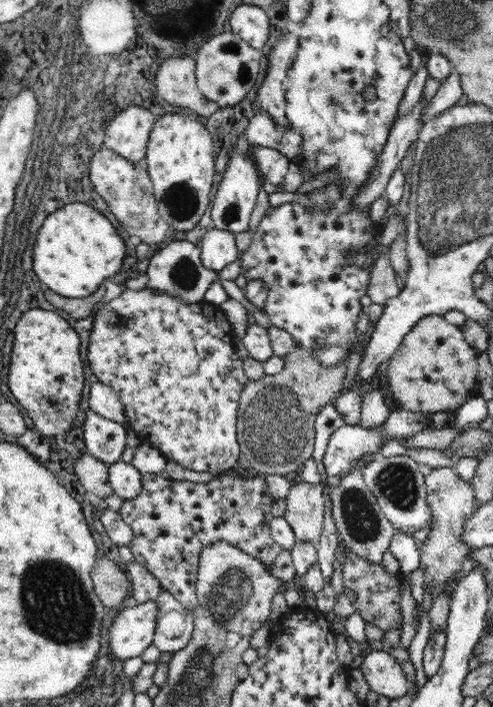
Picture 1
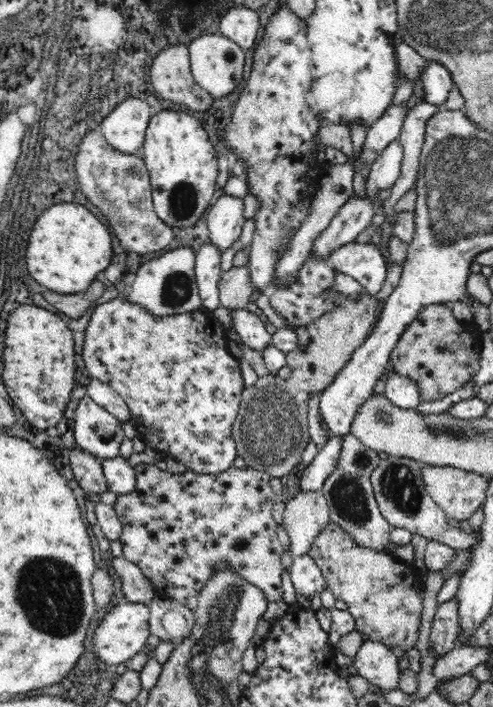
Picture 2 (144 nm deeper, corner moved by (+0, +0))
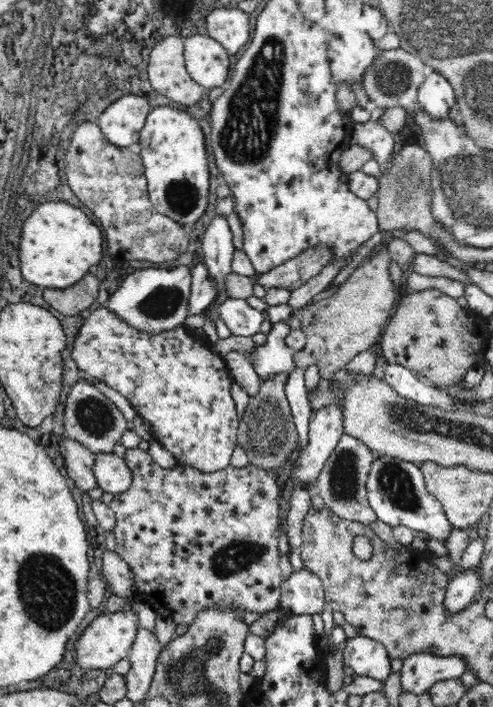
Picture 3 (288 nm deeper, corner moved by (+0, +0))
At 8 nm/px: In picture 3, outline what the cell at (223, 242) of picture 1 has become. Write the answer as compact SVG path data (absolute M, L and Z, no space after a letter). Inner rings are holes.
M202 260L192 270L192 296L188 304L188 316L202 314L212 302L216 302L216 294L218 294L216 282L214 278L210 278L208 268L204 266L204 260Z

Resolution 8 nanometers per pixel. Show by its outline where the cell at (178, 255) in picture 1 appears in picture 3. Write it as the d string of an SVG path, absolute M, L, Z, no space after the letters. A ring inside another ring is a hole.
M158 266L138 270L134 274L126 274L108 298L108 308L126 324L146 332L146 334L160 334L162 330L174 330L188 318L188 304L192 296L192 270L188 266Z

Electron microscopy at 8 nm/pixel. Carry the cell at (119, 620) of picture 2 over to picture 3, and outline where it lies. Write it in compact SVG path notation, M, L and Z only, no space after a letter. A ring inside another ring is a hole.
M122 610L122 612L112 612L112 614L104 614L98 616L96 620L90 622L90 626L82 632L82 636L74 642L74 650L76 650L76 662L80 666L80 670L110 670L114 664L122 662L128 658L136 634L138 634L138 616L132 610Z

